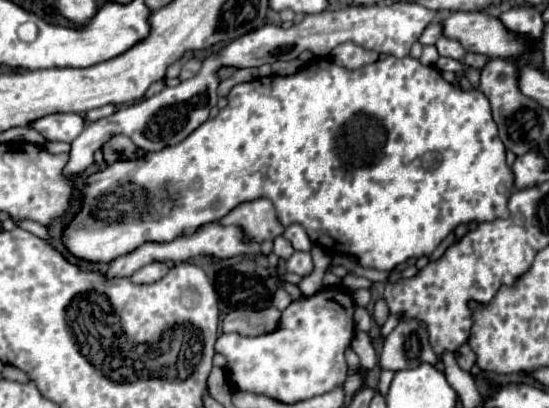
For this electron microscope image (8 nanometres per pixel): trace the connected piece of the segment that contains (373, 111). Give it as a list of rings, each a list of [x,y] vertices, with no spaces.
[[[388,56],[384,60],[362,66],[358,70],[346,70],[336,66],[332,60],[322,60],[304,66],[300,72],[292,76],[266,76],[246,84],[238,84],[228,94],[228,106],[220,110],[216,118],[210,118],[202,126],[198,126],[180,144],[162,148],[158,152],[150,152],[138,160],[114,162],[90,174],[84,188],[82,210],[74,216],[74,220],[64,230],[64,244],[76,258],[90,260],[90,262],[112,262],[114,258],[136,250],[144,242],[170,242],[182,234],[190,234],[198,230],[208,222],[220,220],[242,202],[264,196],[272,200],[278,220],[282,222],[284,228],[294,222],[302,224],[310,240],[322,246],[326,252],[356,256],[360,260],[360,266],[364,268],[390,272],[410,258],[430,256],[458,224],[468,224],[472,220],[490,222],[498,216],[506,218],[508,214],[506,204],[512,194],[512,188],[514,188],[514,174],[506,164],[506,148],[498,138],[498,126],[492,118],[490,102],[480,90],[460,90],[454,84],[446,82],[434,66],[424,66],[410,56],[406,58]]]

